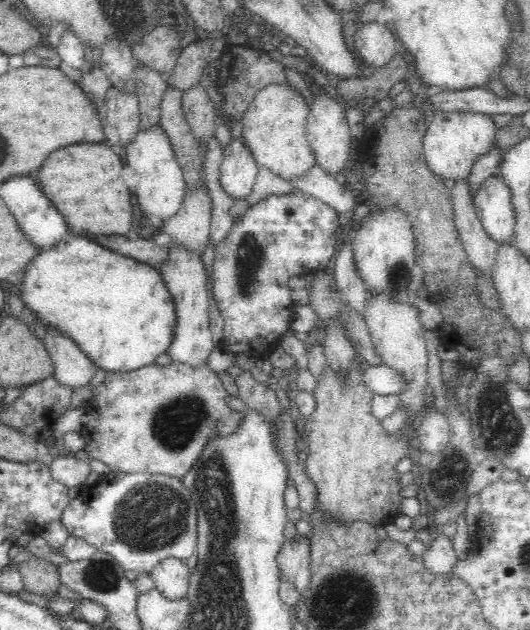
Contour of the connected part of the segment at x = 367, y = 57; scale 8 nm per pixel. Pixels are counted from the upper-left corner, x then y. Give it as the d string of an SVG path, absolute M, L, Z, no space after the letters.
M369 21L363 23L354 34L355 52L359 54L361 63L377 67L388 63L398 52L398 37L390 23Z

